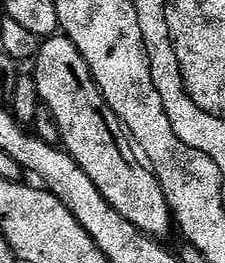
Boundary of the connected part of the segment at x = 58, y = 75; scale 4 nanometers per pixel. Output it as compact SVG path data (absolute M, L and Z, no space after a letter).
M66 36L46 38L41 41L35 66L34 77L40 101L43 109L52 113L60 129L59 141L63 149L80 165L82 172L94 180L98 192L102 192L109 204L119 214L126 216L134 228L157 240L167 239L167 234L174 230L174 219L162 192L162 184L132 141L120 117L108 106L82 52L78 52L78 48Z

